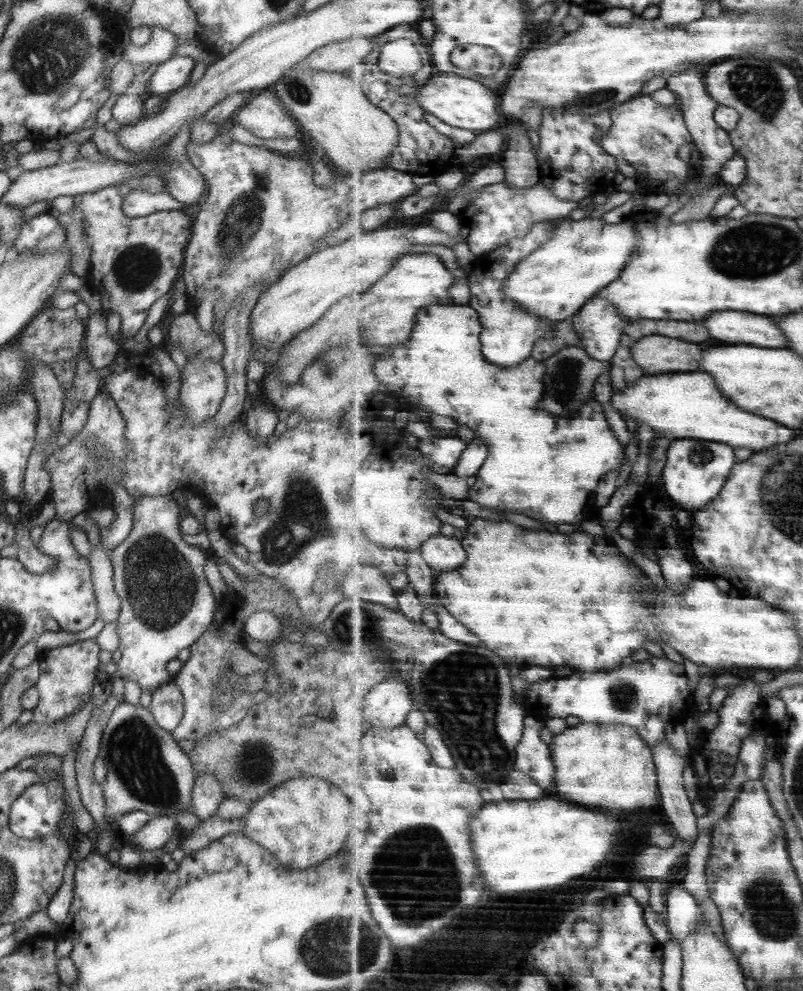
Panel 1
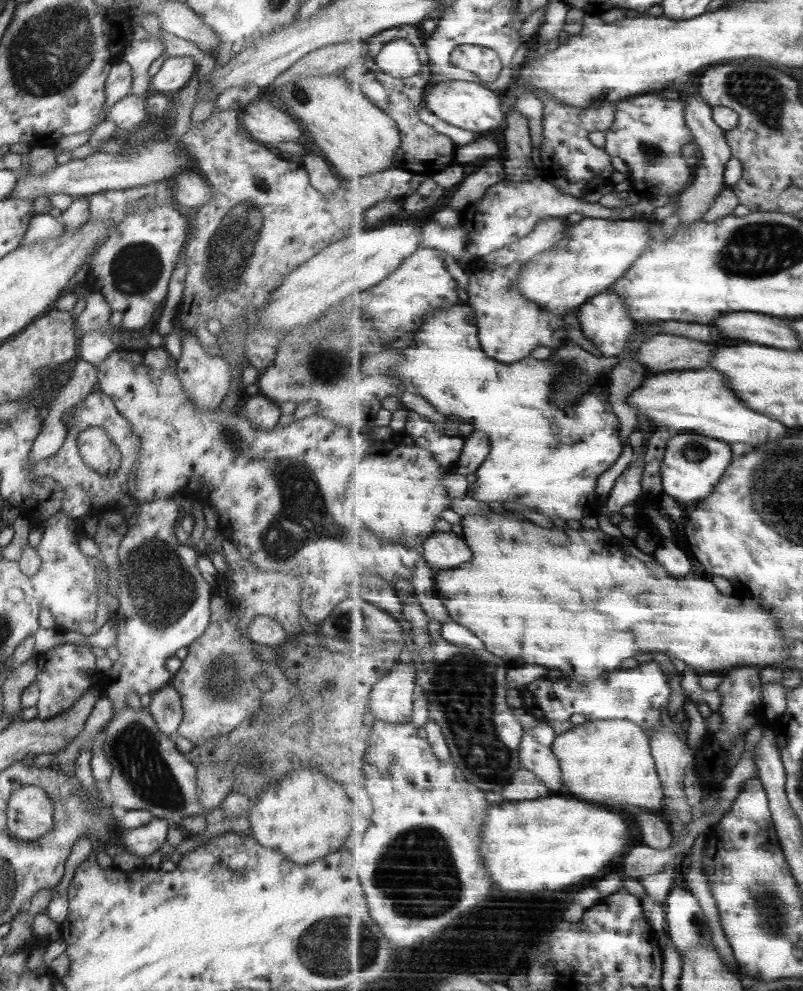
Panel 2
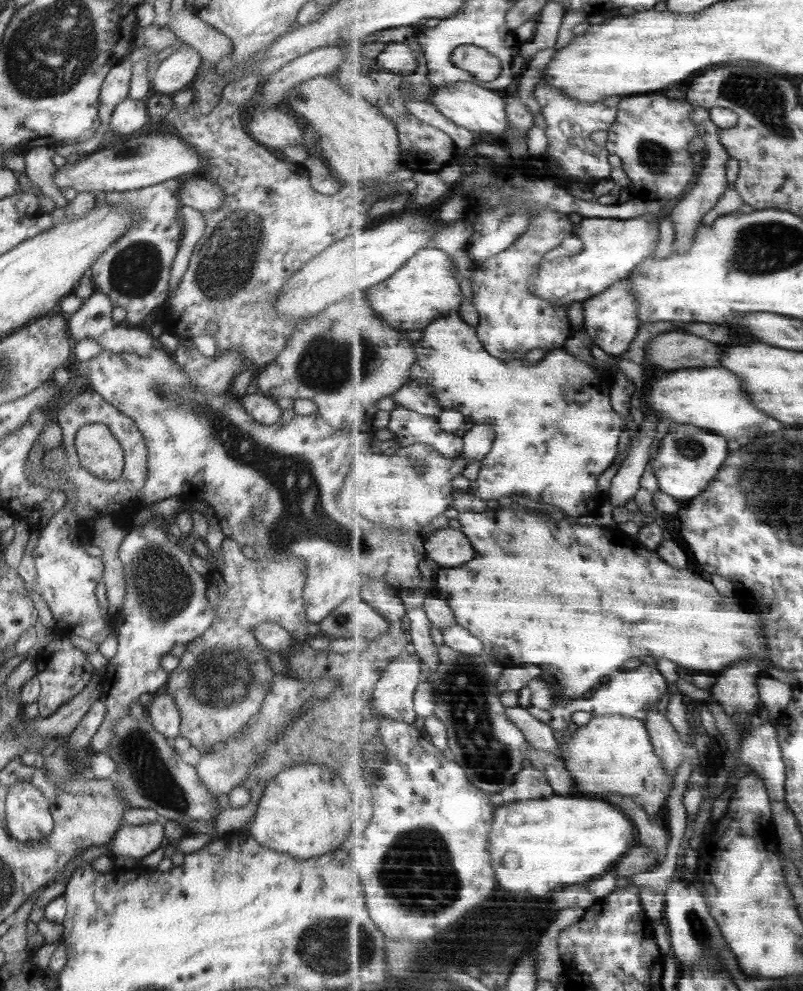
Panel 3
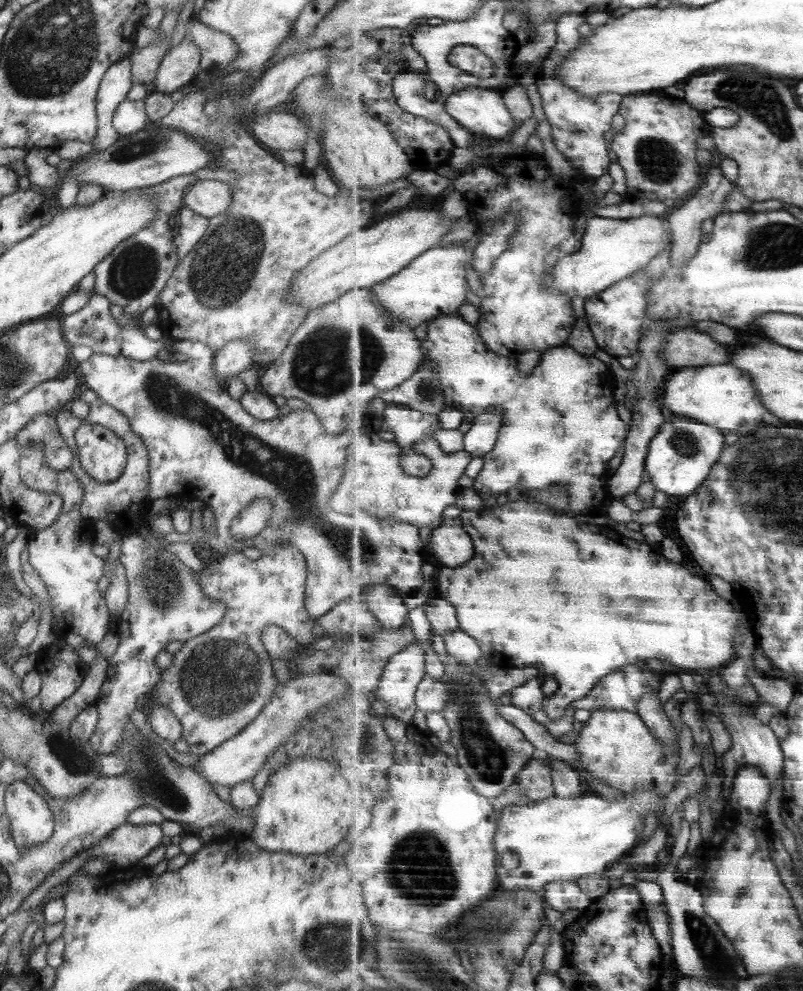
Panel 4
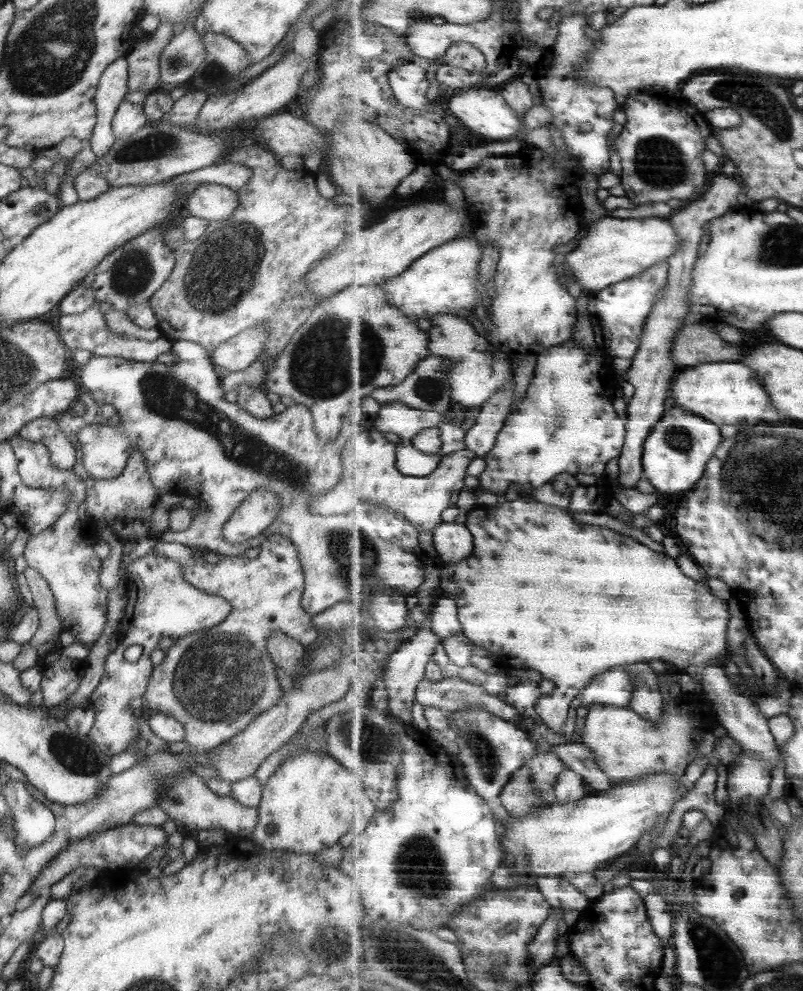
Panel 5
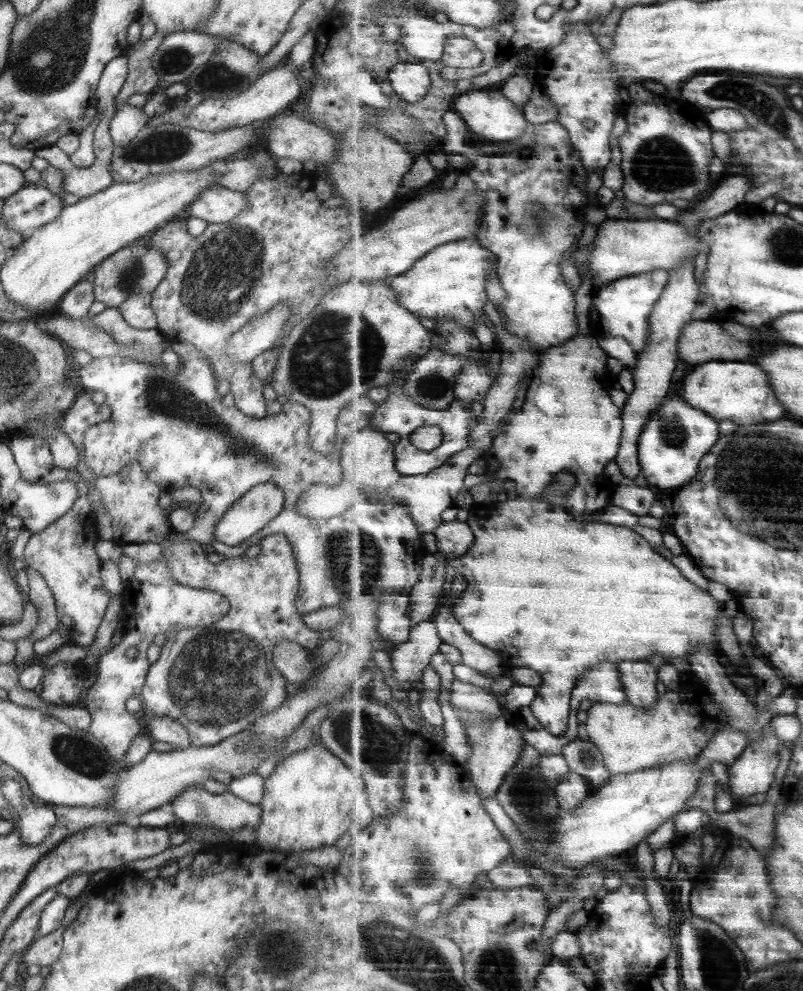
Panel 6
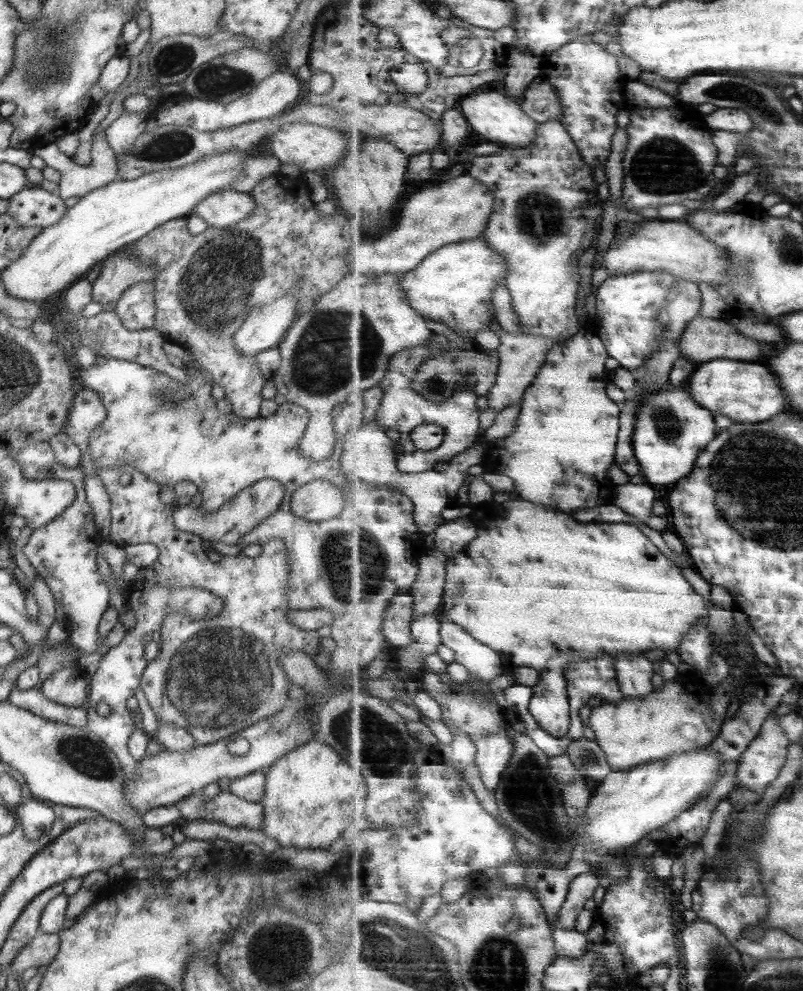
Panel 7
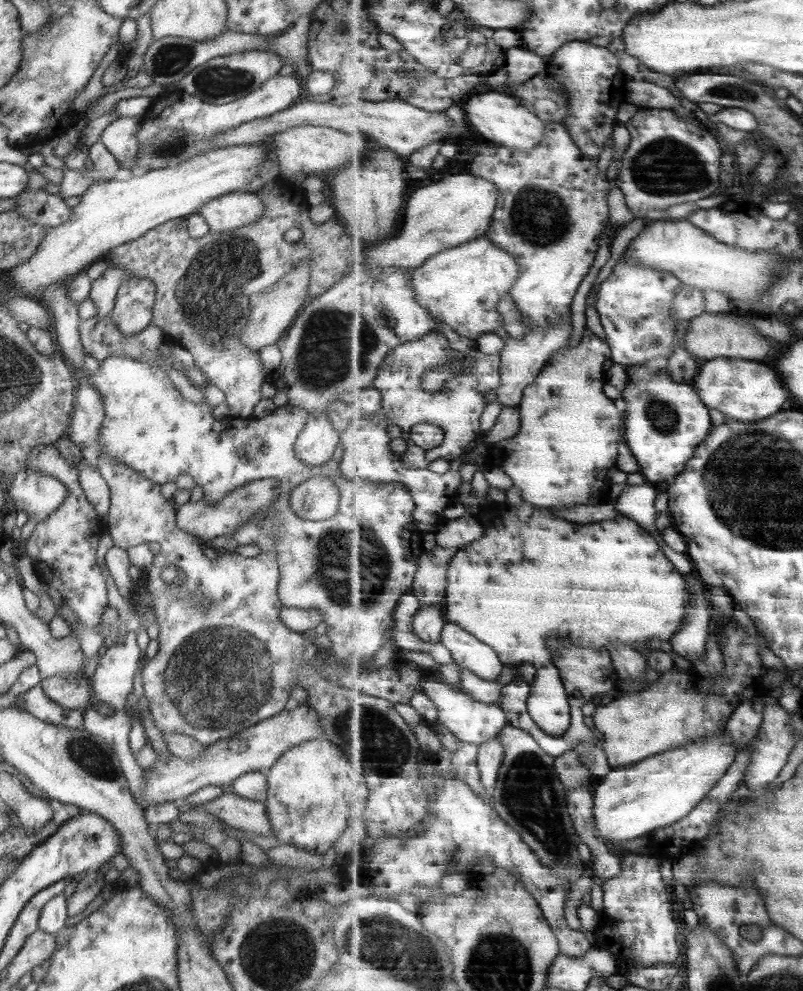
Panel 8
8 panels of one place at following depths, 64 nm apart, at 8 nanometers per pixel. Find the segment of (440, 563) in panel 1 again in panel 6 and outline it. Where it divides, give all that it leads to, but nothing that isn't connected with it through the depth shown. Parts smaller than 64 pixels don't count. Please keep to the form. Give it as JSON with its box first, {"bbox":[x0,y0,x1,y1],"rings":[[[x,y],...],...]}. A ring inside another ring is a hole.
{"bbox":[432,519,476,560],"rings":[[[456,519],[444,522],[432,534],[437,552],[446,560],[465,556],[467,552],[470,552],[476,537],[467,521]]]}

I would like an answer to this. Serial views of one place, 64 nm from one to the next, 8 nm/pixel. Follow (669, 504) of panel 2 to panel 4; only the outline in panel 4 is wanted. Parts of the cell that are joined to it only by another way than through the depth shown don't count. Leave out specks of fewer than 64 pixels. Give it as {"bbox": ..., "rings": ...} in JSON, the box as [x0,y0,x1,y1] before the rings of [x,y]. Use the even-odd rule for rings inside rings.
{"bbox":[645,415,725,509],"rings":[[[672,415],[665,422],[657,436],[651,440],[649,456],[645,462],[645,468],[656,493],[653,496],[653,504],[664,509],[667,506],[667,495],[681,498],[691,496],[706,482],[712,468],[718,463],[725,446],[723,431],[715,426],[703,424],[699,420],[691,420],[687,416]],[[687,420],[687,422],[685,422]]]}

